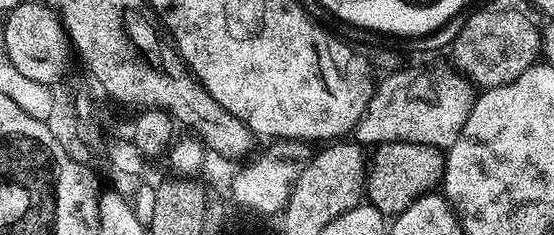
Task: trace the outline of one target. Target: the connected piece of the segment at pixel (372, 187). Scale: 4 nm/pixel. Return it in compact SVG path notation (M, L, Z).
M380 143L370 152L367 164L367 185L365 188L366 202L376 207L382 215L394 217L404 211L414 199L432 192L443 181L443 164L445 155L440 148L433 145L417 145L416 143Z

